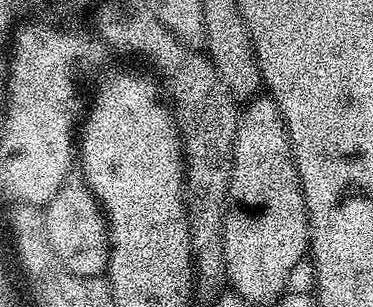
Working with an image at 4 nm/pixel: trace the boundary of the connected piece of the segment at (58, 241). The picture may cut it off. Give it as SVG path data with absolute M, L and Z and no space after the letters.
M87 187L60 189L48 204L43 205L44 236L49 250L61 268L81 278L96 276L105 271L108 263L110 237L105 213Z

